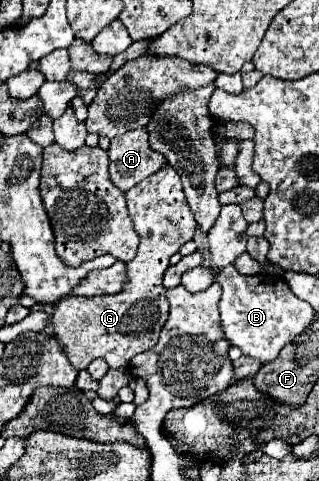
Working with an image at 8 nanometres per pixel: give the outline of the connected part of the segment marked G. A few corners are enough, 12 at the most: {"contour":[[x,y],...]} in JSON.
{"contour":[[164,164],[126,192],[140,234],[116,296],[50,326],[76,370],[126,368],[168,318],[162,276],[196,220]]}

